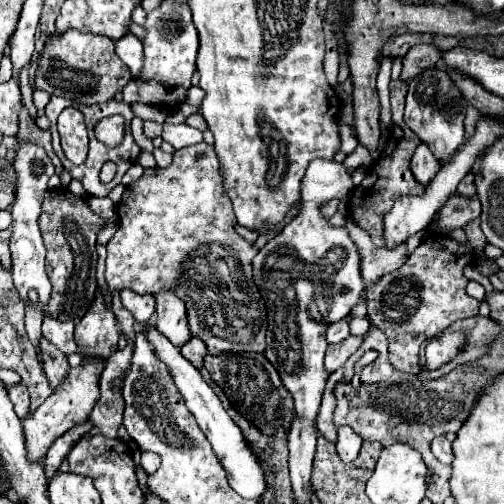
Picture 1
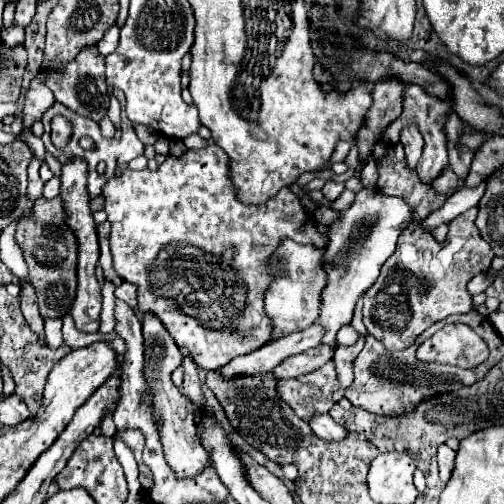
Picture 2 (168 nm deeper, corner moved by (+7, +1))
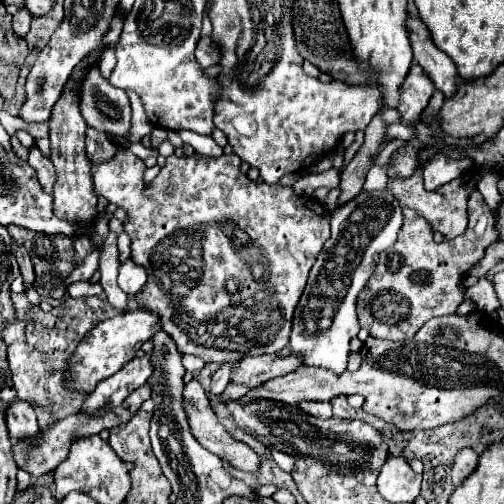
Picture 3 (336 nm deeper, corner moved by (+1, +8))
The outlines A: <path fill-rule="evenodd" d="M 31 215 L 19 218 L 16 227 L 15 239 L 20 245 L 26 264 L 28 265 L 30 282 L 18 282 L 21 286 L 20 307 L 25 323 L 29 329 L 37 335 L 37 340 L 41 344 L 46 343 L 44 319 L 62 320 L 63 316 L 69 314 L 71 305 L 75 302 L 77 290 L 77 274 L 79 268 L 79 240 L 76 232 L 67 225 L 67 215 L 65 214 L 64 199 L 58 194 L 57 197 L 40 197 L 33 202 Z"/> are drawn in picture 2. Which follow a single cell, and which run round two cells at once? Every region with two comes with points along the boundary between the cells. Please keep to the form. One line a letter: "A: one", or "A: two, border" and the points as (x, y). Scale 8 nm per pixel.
A: two, border (30, 281), (36, 296), (38, 311), (44, 318)

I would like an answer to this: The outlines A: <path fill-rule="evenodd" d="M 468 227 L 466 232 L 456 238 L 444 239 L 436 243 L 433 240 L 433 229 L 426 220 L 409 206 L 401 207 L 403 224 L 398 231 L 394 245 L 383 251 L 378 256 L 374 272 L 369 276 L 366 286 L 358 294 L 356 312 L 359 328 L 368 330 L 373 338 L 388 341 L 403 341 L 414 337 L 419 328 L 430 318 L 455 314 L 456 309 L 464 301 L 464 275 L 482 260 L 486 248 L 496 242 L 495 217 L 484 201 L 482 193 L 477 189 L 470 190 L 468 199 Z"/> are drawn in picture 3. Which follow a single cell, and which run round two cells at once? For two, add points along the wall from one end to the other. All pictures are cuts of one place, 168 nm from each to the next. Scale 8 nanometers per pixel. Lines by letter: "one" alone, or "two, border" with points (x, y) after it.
A: one

